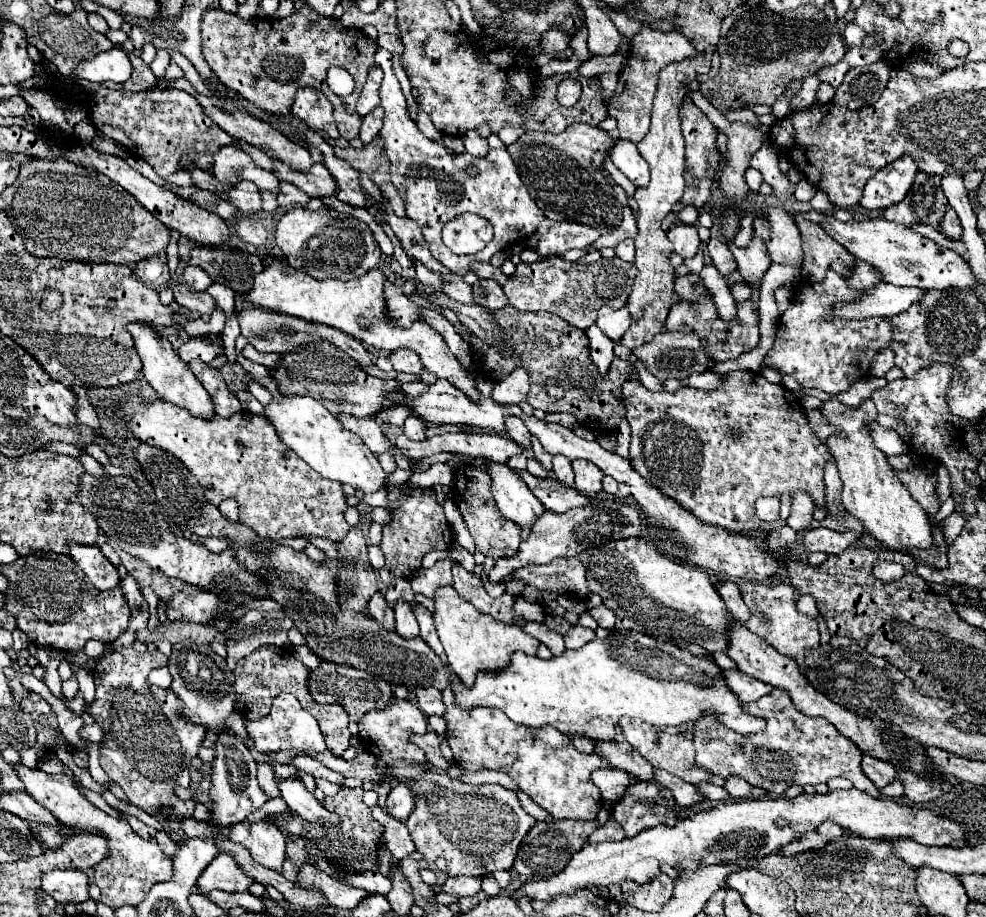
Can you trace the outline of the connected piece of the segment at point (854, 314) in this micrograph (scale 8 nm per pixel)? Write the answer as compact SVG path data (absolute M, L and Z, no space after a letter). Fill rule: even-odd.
M877 284L877 288L869 290L869 296L863 296L857 304L843 304L835 308L835 314L861 320L869 316L897 316L905 312L911 304L921 302L925 296L923 288L905 288L893 284Z

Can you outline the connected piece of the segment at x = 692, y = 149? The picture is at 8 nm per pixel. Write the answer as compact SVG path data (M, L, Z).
M691 98L683 100L683 104L679 108L679 118L681 118L681 130L683 130L685 146L687 146L687 188L685 188L683 198L679 200L681 206L675 206L675 212L683 206L695 206L697 210L703 210L705 204L711 200L711 186L713 186L715 176L721 168L721 154L719 154L717 144L715 144L719 130L691 102Z

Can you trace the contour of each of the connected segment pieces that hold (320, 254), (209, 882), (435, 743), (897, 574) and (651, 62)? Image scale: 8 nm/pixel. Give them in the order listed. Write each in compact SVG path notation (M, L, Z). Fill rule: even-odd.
M291 208L281 216L275 238L287 264L295 270L303 270L313 278L359 278L375 268L381 258L381 248L377 246L367 224L331 208L321 208L317 212L307 208Z
M221 852L201 874L199 878L199 890L205 894L213 888L225 890L225 892L247 892L249 886L255 880L247 876L239 864L235 862L235 856L229 852Z
M427 730L425 734L411 734L411 742L417 744L425 752L427 762L431 762L433 766L443 768L443 770L449 770L451 766L457 766L453 760L443 758L440 749L441 736L433 732L433 730Z
M881 560L881 562L877 562L875 568L873 568L873 576L883 582L899 580L899 578L903 576L903 566Z
M643 24L641 30L631 38L631 50L627 56L627 64L619 74L617 90L613 98L609 98L609 116L617 120L619 128L619 138L631 140L631 142L641 142L649 130L649 116L651 116L651 104L655 96L655 86L657 86L657 76L661 68L665 68L671 62L679 62L683 58L695 56L695 48L691 42L681 36L679 32L661 32L651 28L649 24Z

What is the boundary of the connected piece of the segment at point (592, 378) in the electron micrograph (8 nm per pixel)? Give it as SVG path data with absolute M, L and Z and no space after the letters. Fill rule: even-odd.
M507 304L501 310L495 310L493 318L499 330L503 332L505 346L513 350L513 356L505 356L499 346L485 344L481 338L471 334L471 330L465 328L465 332L469 334L469 344L481 350L479 372L483 378L491 382L503 380L513 368L521 366L531 376L531 392L527 396L527 402L533 408L539 408L543 412L567 412L575 416L583 428L597 434L613 434L617 430L617 426L625 420L621 384L631 376L631 364L627 360L613 358L609 372L605 376L599 374L591 360L587 334L549 312L521 312ZM551 378L555 378L559 386L565 390L565 396L561 400L551 398L545 390Z

